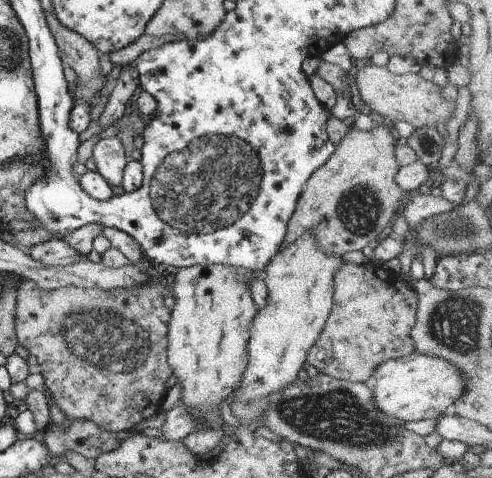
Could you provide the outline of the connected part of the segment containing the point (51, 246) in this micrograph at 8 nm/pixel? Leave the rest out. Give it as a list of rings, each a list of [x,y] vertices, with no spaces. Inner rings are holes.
[[[61,239],[34,242],[31,248],[24,251],[32,260],[46,266],[60,265],[65,267],[82,262],[84,258],[86,259],[80,252],[76,252]]]

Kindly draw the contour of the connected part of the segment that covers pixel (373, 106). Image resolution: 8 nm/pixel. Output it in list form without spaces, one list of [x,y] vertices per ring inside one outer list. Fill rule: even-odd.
[[[369,64],[363,66],[363,68],[359,68],[356,73],[355,84],[357,85],[361,101],[363,101],[365,106],[369,107],[369,111],[372,112],[373,117],[385,120],[388,123],[402,121],[410,124],[414,129],[418,129],[419,127],[436,128],[435,124],[439,122],[443,122],[445,125],[445,121],[453,110],[455,102],[447,102],[440,98],[440,88],[435,86],[435,84],[431,84],[431,82],[423,80],[417,73],[394,76],[386,67],[369,66]]]

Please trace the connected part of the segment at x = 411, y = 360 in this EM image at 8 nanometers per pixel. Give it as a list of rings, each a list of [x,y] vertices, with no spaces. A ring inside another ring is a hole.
[[[413,352],[399,359],[381,362],[366,383],[370,388],[370,400],[377,411],[397,421],[407,422],[437,419],[447,413],[451,405],[462,397],[464,382],[458,369],[445,360]]]

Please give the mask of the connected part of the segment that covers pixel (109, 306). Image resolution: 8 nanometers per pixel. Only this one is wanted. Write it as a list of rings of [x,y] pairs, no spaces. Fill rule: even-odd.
[[[153,272],[154,277],[137,285],[136,287],[119,288],[117,291],[107,291],[96,287],[85,289],[82,287],[62,287],[59,289],[41,289],[35,282],[28,279],[21,279],[16,288],[16,308],[14,317],[14,330],[16,342],[27,350],[33,362],[34,370],[38,370],[43,377],[44,388],[49,391],[53,402],[57,408],[65,415],[65,420],[69,421],[88,421],[95,424],[99,429],[110,431],[115,434],[118,431],[127,431],[134,424],[143,419],[147,419],[153,414],[161,411],[161,403],[167,388],[165,381],[172,374],[171,368],[166,362],[166,331],[170,320],[170,312],[162,304],[167,292],[169,291],[168,282],[164,276],[158,272]]]

